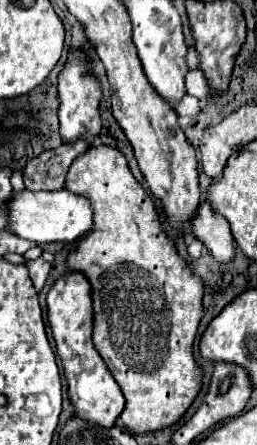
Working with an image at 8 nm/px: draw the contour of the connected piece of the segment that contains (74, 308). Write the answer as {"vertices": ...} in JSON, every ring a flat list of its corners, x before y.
{"vertices":[[66,271,56,279,48,291,48,321,52,337,56,341,58,357,62,359,64,377,68,379,68,397,80,419,98,423,100,427,112,427,124,409,124,395,116,379,110,375,100,353,92,343,92,287,80,271]]}

